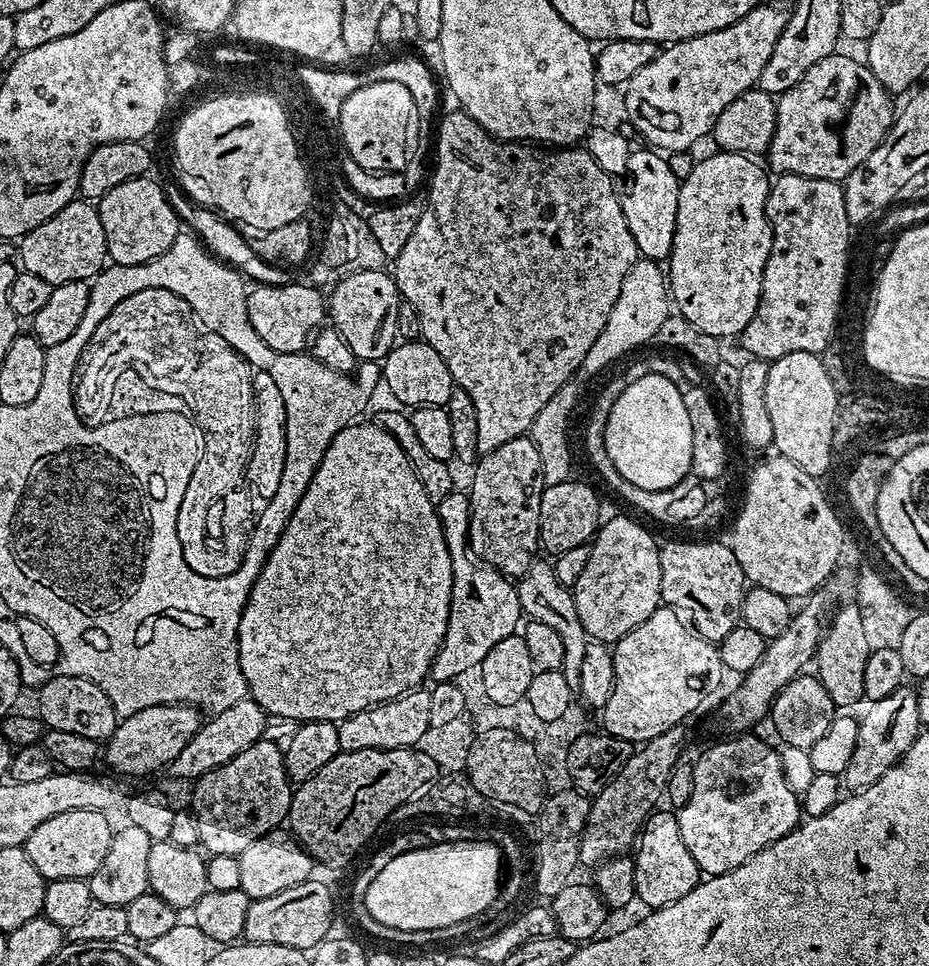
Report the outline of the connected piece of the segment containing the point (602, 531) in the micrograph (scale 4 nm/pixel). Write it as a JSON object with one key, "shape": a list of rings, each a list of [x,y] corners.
{"shape":[[[616,516],[613,520],[605,519],[603,523],[601,523],[594,539],[591,541],[590,547],[592,553],[586,562],[586,570],[582,570],[582,578],[578,578],[578,582],[574,589],[578,618],[585,628],[587,637],[605,642],[615,642],[623,638],[630,630],[634,630],[634,626],[646,622],[646,618],[650,618],[650,614],[654,614],[654,610],[661,607],[660,583],[662,582],[662,566],[660,565],[660,544],[658,543],[658,540],[655,540],[655,538],[639,524],[638,521],[631,520],[628,516]]]}

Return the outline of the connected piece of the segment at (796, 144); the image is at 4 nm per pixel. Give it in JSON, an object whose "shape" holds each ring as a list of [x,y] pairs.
{"shape":[[[840,55],[827,56],[822,58],[822,62],[810,66],[798,83],[780,93],[776,100],[776,125],[766,153],[767,167],[773,173],[793,172],[799,176],[843,182],[859,164],[864,164],[866,158],[870,158],[870,154],[892,128],[893,97],[888,89],[880,85],[872,72],[865,71],[861,65],[860,69],[850,57]]]}

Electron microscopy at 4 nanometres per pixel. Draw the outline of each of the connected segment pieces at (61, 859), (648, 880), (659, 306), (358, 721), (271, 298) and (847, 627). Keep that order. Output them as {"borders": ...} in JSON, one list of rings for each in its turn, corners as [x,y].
{"borders":[[[[66,810],[66,814],[54,814],[54,818],[46,818],[46,822],[42,822],[42,826],[38,826],[38,830],[34,830],[34,834],[30,834],[30,838],[26,838],[22,847],[24,853],[30,858],[30,862],[34,862],[34,866],[38,866],[38,874],[42,874],[45,881],[58,878],[87,880],[94,874],[94,870],[98,870],[98,866],[102,866],[102,858],[106,858],[106,850],[110,850],[112,834],[103,812]]],[[[653,811],[645,820],[634,845],[635,899],[641,900],[648,910],[670,906],[670,902],[678,902],[678,898],[690,894],[690,890],[694,890],[694,886],[702,879],[698,862],[690,858],[690,850],[686,850],[686,842],[682,842],[682,830],[678,830],[676,816],[671,811],[660,811]]],[[[637,259],[630,274],[626,274],[626,282],[622,282],[618,302],[614,302],[614,310],[610,310],[610,318],[606,318],[602,334],[598,334],[598,342],[594,342],[594,346],[590,346],[590,354],[586,354],[582,365],[583,375],[592,376],[595,372],[602,371],[607,364],[614,363],[619,356],[649,343],[669,313],[670,289],[665,269],[655,260]]],[[[421,686],[390,702],[375,704],[366,710],[358,710],[358,714],[350,714],[336,724],[340,751],[402,750],[417,747],[420,737],[430,727],[430,696],[429,689]]],[[[307,282],[261,284],[253,288],[248,292],[248,321],[254,326],[254,334],[258,334],[270,350],[304,352],[309,347],[310,337],[326,320],[326,300],[321,289]]],[[[849,602],[838,608],[831,613],[830,623],[816,647],[814,672],[822,682],[822,686],[826,686],[826,694],[830,694],[833,705],[837,709],[848,710],[851,709],[848,708],[851,704],[865,699],[864,674],[870,649],[862,632],[862,614],[859,605]]]]}

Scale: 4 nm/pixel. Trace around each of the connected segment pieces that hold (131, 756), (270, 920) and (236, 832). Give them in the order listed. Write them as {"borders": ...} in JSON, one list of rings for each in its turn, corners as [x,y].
{"borders":[[[[159,704],[146,706],[132,716],[125,716],[117,723],[114,734],[103,745],[102,760],[109,764],[117,777],[148,776],[159,768],[167,769],[186,750],[186,742],[194,738],[200,728],[202,716],[190,704]]],[[[309,878],[274,898],[254,900],[246,910],[243,939],[250,944],[277,944],[301,950],[311,950],[333,931],[332,892],[320,880]]],[[[271,738],[254,742],[242,754],[210,770],[195,781],[190,811],[196,818],[199,843],[205,853],[217,856],[240,856],[250,842],[270,830],[281,827],[288,819],[294,791],[293,781],[284,770],[281,745]]]]}

